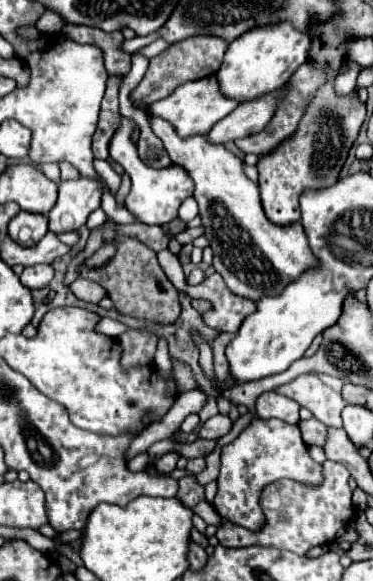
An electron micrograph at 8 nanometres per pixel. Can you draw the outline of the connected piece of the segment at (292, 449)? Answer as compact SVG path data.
M258 419L228 445L222 447L222 465L218 475L218 493L212 501L218 515L230 519L248 529L258 529L264 523L264 513L260 509L262 487L278 479L296 479L302 483L320 483L322 465L308 455L308 447L302 441L298 425L288 425L280 419Z

